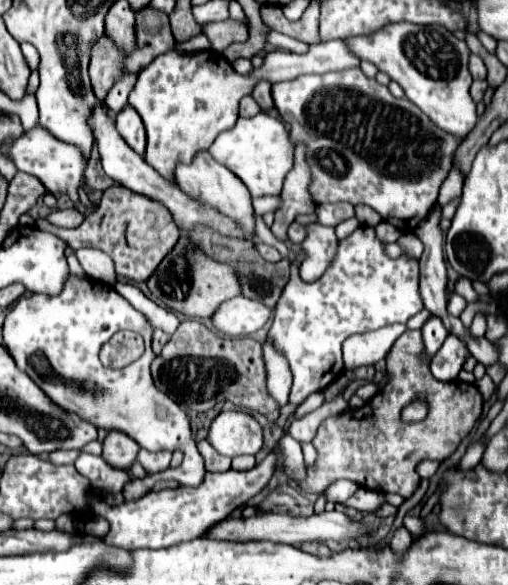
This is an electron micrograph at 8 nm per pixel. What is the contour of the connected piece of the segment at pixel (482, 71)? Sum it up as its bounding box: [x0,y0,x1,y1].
[469,55,487,79]

